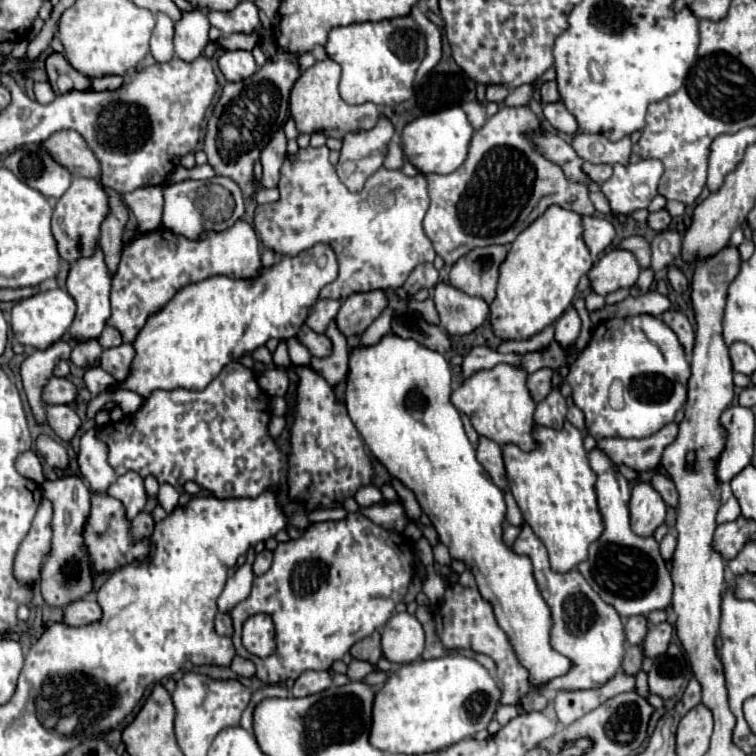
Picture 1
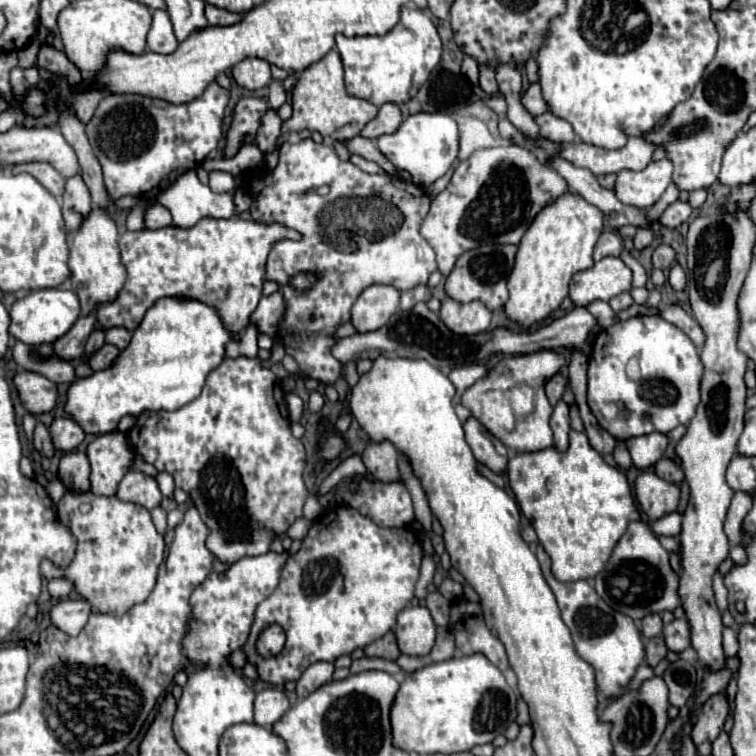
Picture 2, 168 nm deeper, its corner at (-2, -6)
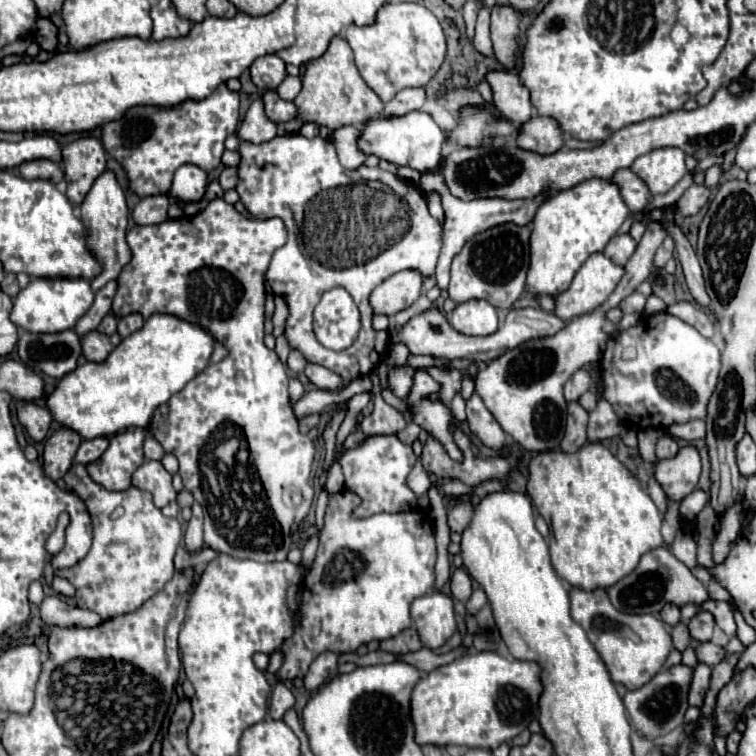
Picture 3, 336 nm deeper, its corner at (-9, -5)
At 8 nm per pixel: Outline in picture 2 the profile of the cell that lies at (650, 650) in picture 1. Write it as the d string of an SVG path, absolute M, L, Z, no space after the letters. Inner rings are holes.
M674 619L670 625L664 627L664 637L666 637L666 645L670 651L684 651L686 647L690 647L690 625L688 619Z

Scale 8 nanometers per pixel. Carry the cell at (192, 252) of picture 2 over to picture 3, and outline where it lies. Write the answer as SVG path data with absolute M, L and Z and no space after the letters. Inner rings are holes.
M215 198L195 216L131 228L127 232L127 244L131 246L133 258L119 274L119 286L113 296L113 314L117 318L141 314L147 320L155 312L177 314L187 322L207 328L215 340L229 350L225 360L209 364L167 402L167 416L163 416L163 406L157 408L149 428L163 450L179 460L179 476L183 478L185 490L207 510L205 544L239 560L285 560L293 544L291 528L297 528L299 522L305 520L313 502L309 478L315 446L309 436L299 432L299 422L287 392L289 376L285 366L277 354L263 344L265 272L273 252L285 242L287 228L281 218L245 218L231 204Z

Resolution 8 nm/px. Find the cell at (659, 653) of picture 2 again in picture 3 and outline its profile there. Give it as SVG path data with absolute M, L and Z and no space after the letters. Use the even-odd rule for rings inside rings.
M675 624L673 628L669 628L671 632L671 640L673 640L673 648L683 652L689 644L691 644L691 638L689 638L689 630L687 630L687 624Z

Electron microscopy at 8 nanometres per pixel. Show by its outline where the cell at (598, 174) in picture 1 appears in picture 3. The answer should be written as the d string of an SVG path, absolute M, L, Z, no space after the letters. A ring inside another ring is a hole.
M621 170L621 172L615 172L615 176L609 180L613 184L619 186L619 192L621 192L621 198L625 200L627 208L637 212L641 208L647 206L647 202L651 200L651 194L647 190L647 186L631 172L631 170Z

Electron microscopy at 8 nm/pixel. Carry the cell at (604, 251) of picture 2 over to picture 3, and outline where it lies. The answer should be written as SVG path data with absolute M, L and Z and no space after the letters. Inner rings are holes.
M617 234L615 238L611 238L611 242L605 246L603 254L609 256L613 262L617 264L627 264L627 260L631 258L631 254L635 252L637 242L629 236L629 234Z

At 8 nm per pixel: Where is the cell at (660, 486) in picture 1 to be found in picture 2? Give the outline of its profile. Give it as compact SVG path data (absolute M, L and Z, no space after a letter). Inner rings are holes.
M662 457L656 461L654 465L654 471L660 475L660 477L666 477L668 481L674 481L674 483L680 483L684 479L684 473L682 473L682 467L678 461L670 459L670 457Z

